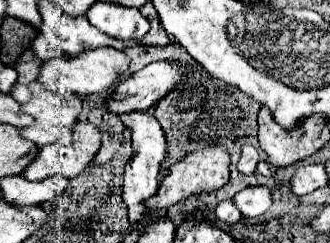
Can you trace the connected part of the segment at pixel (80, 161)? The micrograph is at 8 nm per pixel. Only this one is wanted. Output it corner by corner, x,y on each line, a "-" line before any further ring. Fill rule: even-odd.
77,122
73,126
71,146
59,142
39,148
37,158
23,170
27,180
43,180
51,174
61,174
65,178
79,176
87,164
93,160
101,146
101,132
89,122

